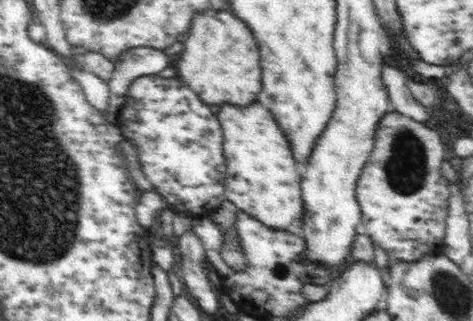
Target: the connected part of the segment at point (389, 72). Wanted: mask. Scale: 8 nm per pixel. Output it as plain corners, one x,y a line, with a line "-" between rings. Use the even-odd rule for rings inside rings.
383,61
381,80
389,94
395,112
399,112
414,121
425,123
430,119
427,108
420,104
407,87
408,76
397,67
389,66

